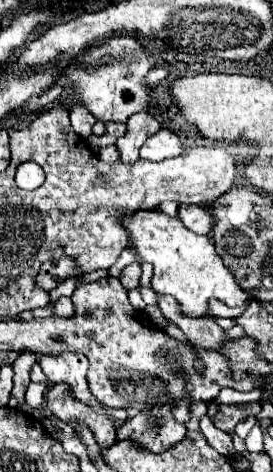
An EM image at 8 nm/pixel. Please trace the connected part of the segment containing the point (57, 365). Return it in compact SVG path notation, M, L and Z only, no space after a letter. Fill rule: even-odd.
M81 353L41 355L39 365L51 383L67 383L71 395L75 399L79 399L81 403L89 405L91 409L95 409L103 415L111 415L111 419L115 419L115 421L127 421L129 419L127 409L111 409L111 407L99 403L91 395L91 391L87 387L87 379L85 379L85 371L89 367L89 361L85 355L81 355Z

